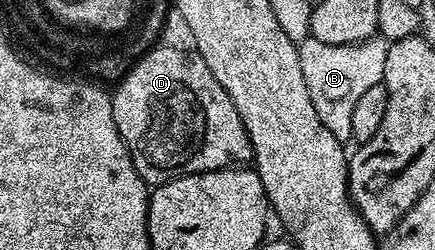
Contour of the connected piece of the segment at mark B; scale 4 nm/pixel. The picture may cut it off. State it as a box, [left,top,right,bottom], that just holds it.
[298,36,388,144]

